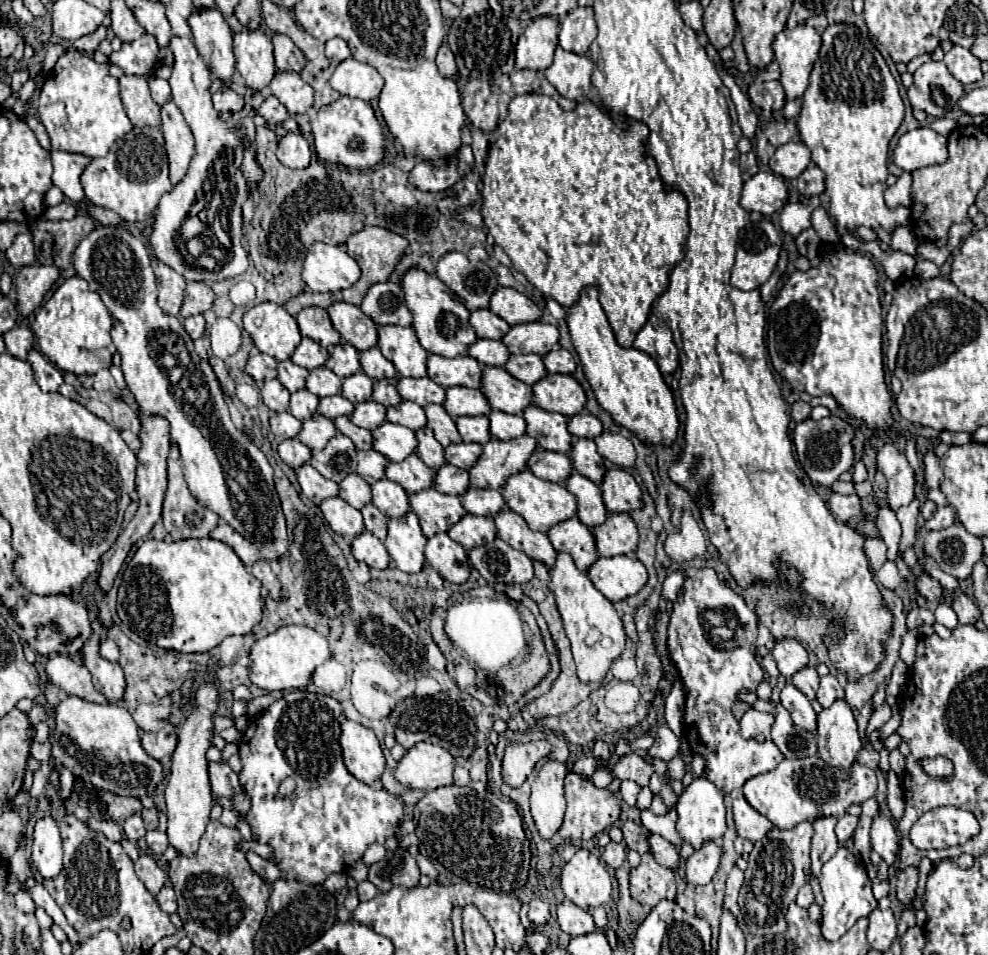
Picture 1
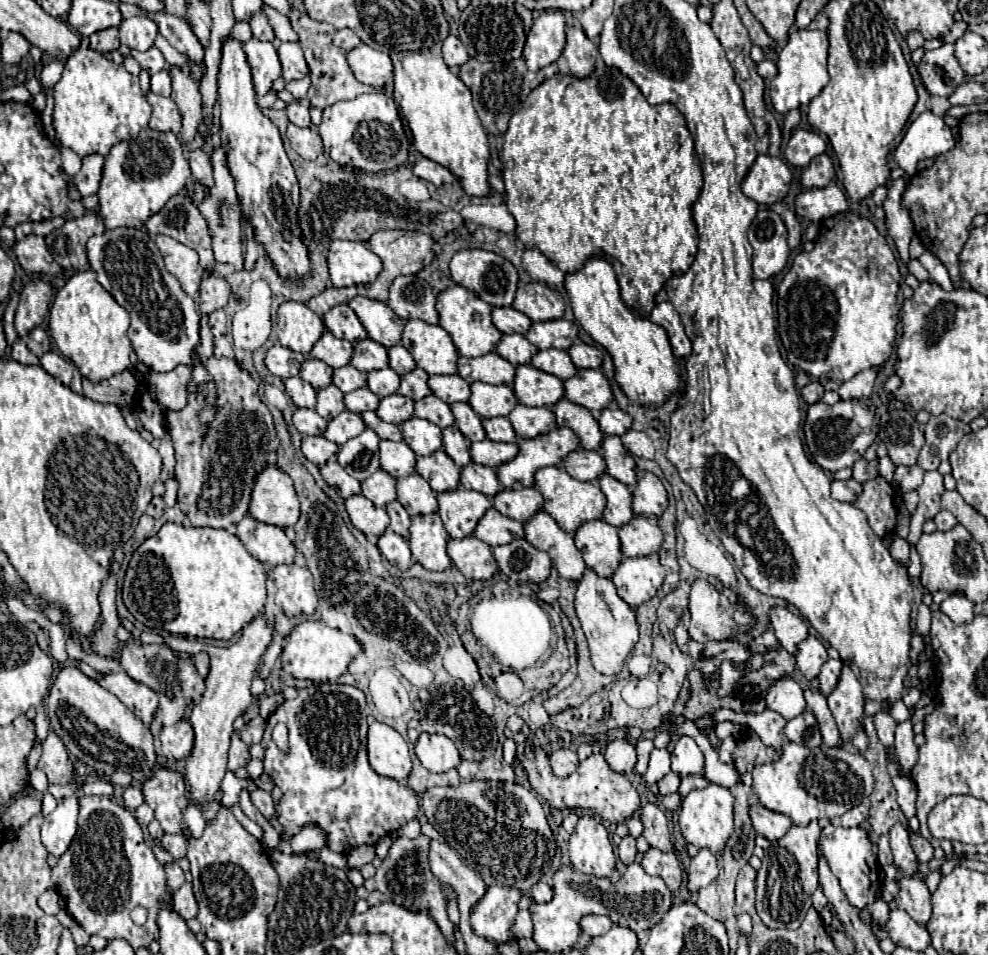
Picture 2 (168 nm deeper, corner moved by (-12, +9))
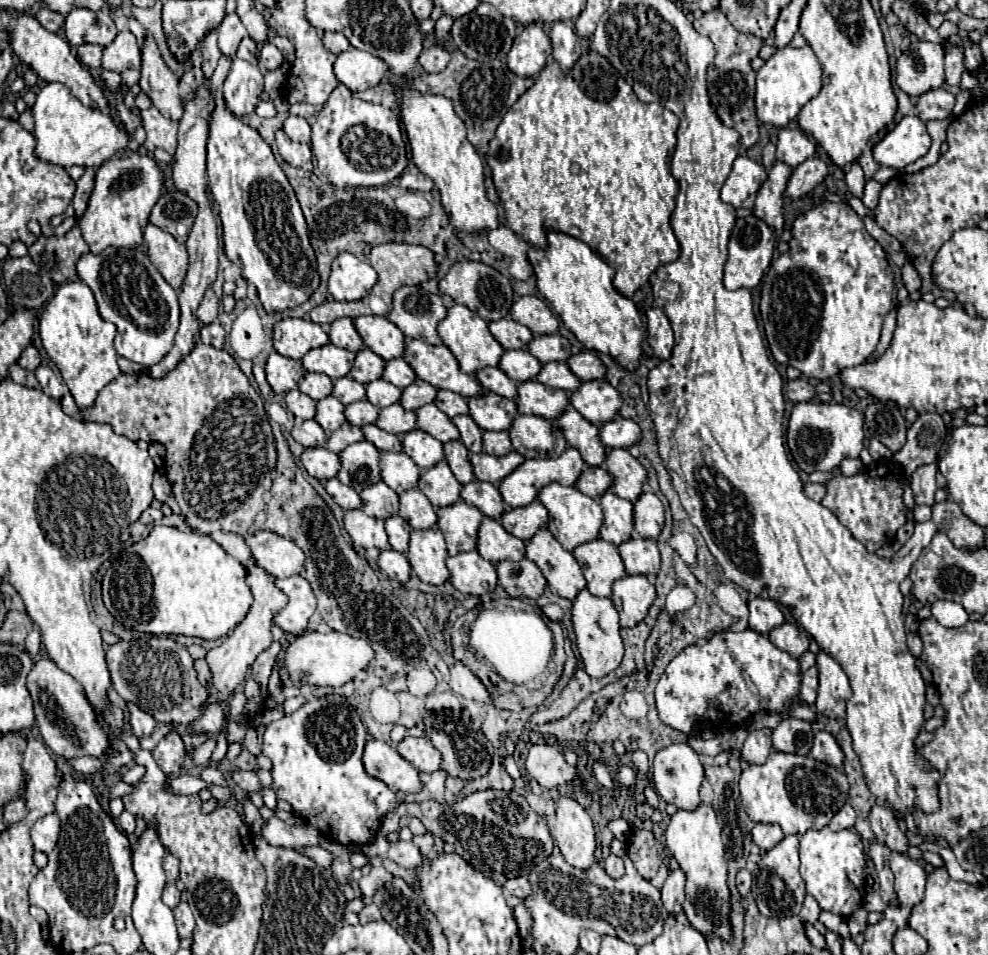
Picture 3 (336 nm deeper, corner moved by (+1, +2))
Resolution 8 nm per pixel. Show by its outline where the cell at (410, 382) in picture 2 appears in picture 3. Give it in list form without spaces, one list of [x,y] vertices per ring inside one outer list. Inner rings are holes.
[[[416,380],[414,384],[410,384],[410,386],[402,392],[400,406],[406,408],[406,410],[418,410],[418,408],[422,408],[424,404],[434,402],[436,394],[438,394],[438,388],[434,388],[432,384],[424,382],[424,380]]]

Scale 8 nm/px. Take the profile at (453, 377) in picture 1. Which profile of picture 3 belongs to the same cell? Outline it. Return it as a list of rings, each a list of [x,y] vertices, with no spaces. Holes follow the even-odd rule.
[[[482,368],[476,374],[476,378],[484,390],[490,390],[498,396],[504,396],[504,398],[516,398],[518,396],[518,384],[514,380],[510,380],[500,368]]]

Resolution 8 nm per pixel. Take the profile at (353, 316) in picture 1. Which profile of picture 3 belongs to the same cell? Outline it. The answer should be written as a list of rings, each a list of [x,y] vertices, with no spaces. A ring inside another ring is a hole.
[[[360,316],[354,320],[364,344],[384,360],[394,360],[404,354],[406,336],[384,316]]]

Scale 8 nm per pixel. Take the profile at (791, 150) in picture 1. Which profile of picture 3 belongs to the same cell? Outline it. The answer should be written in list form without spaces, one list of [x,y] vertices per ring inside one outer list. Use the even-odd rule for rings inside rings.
[[[792,128],[780,130],[776,144],[776,160],[796,168],[806,158],[814,156],[814,152],[816,152],[814,140],[810,140],[808,134],[804,134],[802,130],[792,130]]]

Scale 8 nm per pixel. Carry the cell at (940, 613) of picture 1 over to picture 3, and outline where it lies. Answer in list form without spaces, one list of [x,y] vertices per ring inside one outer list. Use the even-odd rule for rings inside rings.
[[[938,600],[932,604],[932,616],[946,628],[960,628],[968,622],[966,610],[950,600]]]

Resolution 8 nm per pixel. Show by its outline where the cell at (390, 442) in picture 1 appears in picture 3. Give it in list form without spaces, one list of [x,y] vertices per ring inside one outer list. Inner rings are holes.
[[[416,428],[414,432],[408,432],[402,436],[404,452],[424,470],[436,466],[438,462],[444,460],[444,444],[426,434],[424,430]]]

